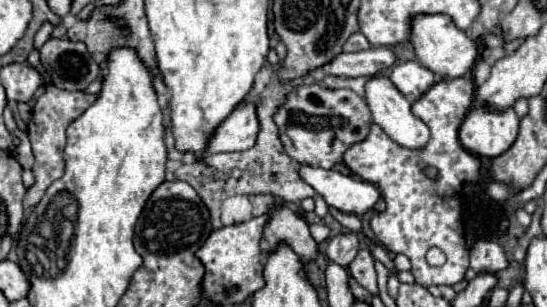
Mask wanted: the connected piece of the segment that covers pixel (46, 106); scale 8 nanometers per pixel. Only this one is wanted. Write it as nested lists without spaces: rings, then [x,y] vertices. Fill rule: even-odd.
[[[49,83],[45,87],[45,93],[37,99],[35,107],[33,107],[33,117],[29,121],[29,139],[31,139],[31,147],[33,147],[33,155],[35,155],[35,163],[33,163],[33,175],[35,175],[35,183],[33,187],[27,189],[27,195],[23,199],[23,207],[35,207],[39,203],[39,199],[43,197],[43,193],[47,191],[47,187],[59,179],[65,171],[65,161],[63,161],[63,149],[65,149],[65,131],[67,125],[77,119],[83,111],[87,111],[99,95],[91,95],[85,91],[65,91],[55,87],[53,83]]]

